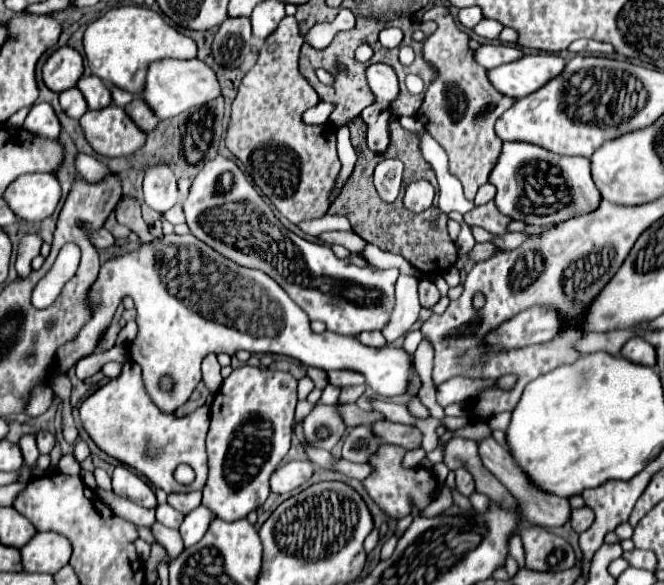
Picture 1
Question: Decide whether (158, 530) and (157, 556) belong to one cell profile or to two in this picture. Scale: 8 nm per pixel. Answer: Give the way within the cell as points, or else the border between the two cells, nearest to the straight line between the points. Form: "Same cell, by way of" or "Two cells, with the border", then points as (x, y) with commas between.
Two cells, with the border (155, 541), (158, 541), (161, 545), (164, 545), (164, 548), (166, 548), (168, 556), (171, 557), (171, 559)

